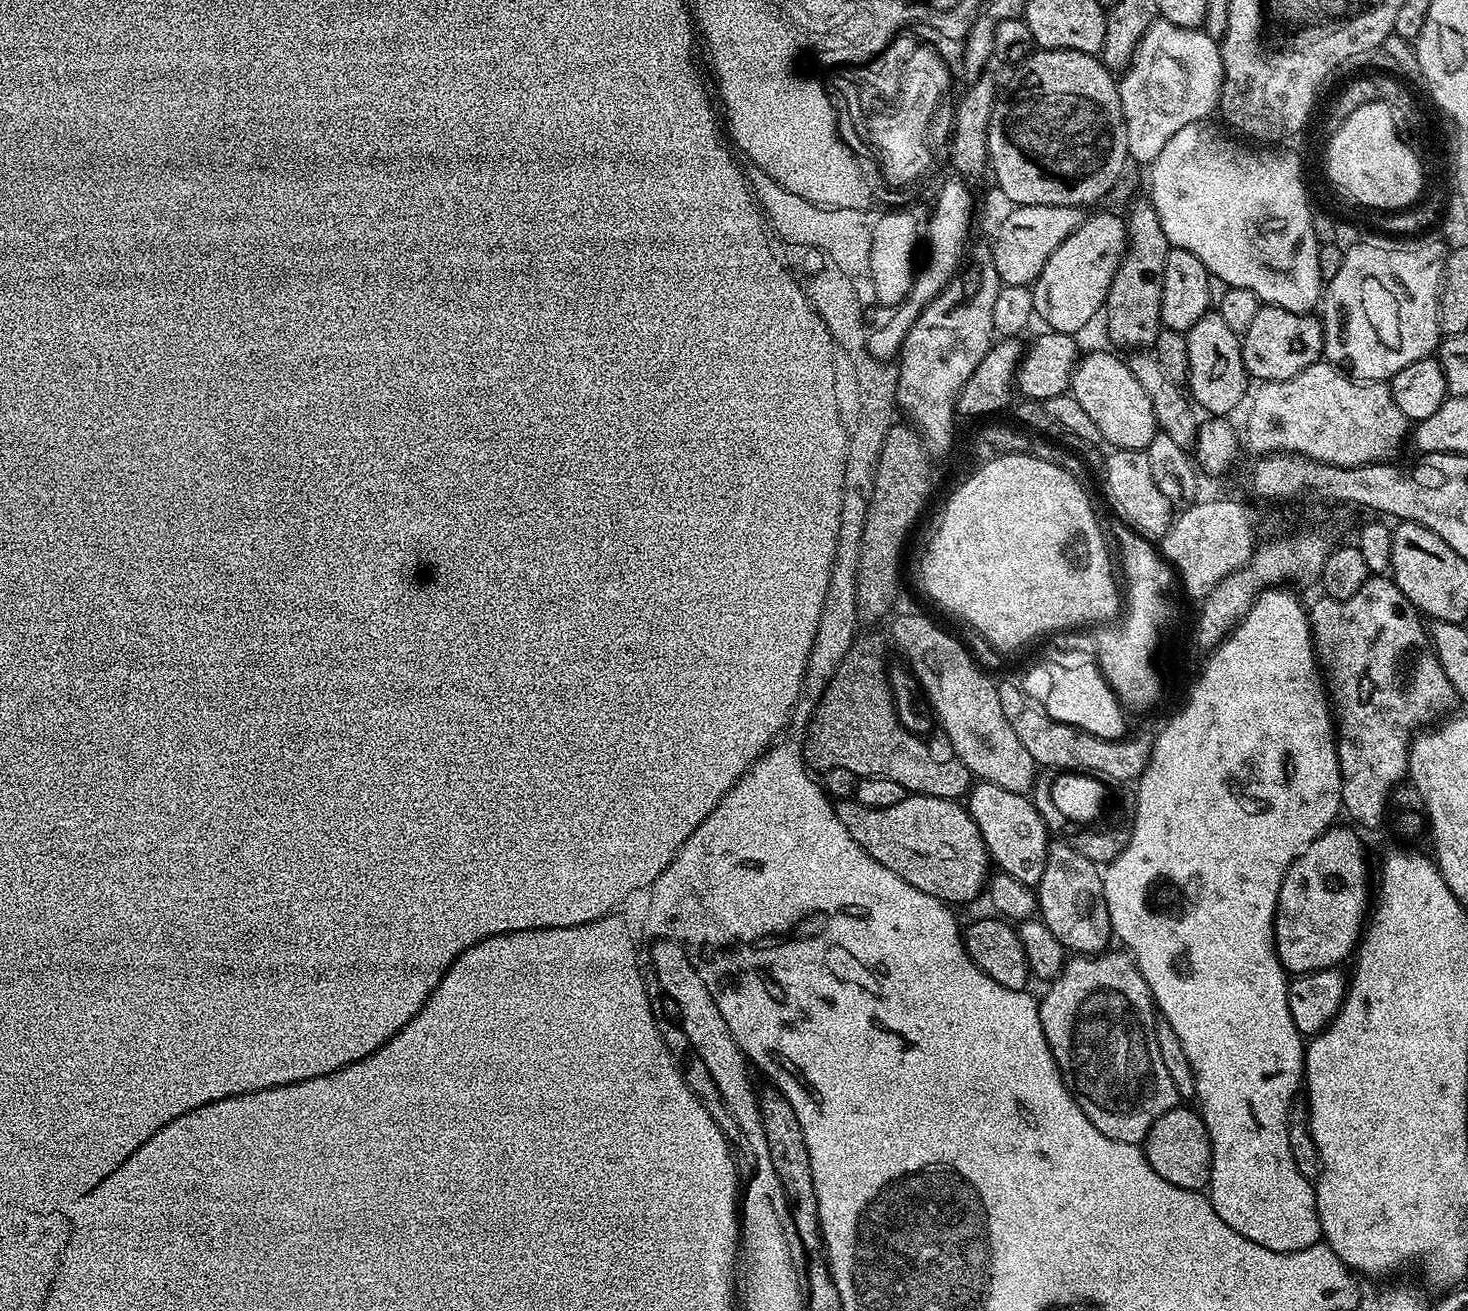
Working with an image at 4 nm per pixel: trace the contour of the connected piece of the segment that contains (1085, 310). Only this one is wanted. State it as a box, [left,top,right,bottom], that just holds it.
[1031,212,1128,333]

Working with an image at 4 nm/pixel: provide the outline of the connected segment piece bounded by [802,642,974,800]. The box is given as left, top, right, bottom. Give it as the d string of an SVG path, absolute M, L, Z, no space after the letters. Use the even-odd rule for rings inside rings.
M853 643L845 657L842 658L840 664L835 665L832 677L828 680L828 685L824 688L824 693L820 696L820 701L816 704L816 709L812 712L812 721L808 724L808 733L805 731L802 736L804 745L804 763L809 769L817 770L821 773L829 772L831 768L841 768L842 770L850 770L850 774L856 777L861 776L877 776L878 778L891 778L894 782L898 782L898 786L902 786L909 794L918 796L933 796L934 798L946 798L947 800L960 800L967 797L973 783L974 777L969 768L959 758L951 758L952 760L939 760L930 749L924 745L925 741L921 737L912 732L908 732L906 726L899 720L899 714L896 710L896 703L893 700L891 682L889 680L889 665L884 664L884 648L880 644L860 644Z

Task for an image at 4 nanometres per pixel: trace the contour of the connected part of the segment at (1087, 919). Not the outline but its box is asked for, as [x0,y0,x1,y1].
[1035,839,1113,954]

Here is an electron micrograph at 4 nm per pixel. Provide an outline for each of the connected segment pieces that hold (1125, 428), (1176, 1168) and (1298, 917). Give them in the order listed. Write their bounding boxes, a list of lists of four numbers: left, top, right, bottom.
[[1070,352,1158,449],[1142,1106,1212,1190],[1276,826,1370,974]]

